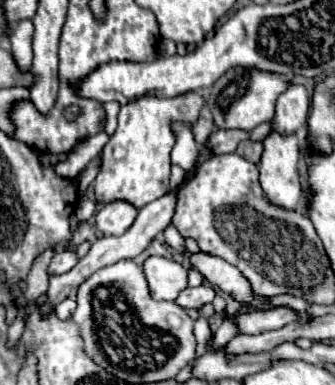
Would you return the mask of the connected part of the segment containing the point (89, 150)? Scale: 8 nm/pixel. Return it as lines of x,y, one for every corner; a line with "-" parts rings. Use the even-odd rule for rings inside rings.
102,130
101,134
93,136
93,138
85,140
85,142
79,142
79,144
69,152
69,162
73,162
73,174
75,174
75,176
87,166
89,160
93,160
95,156
101,154
101,150
103,150
103,146
107,144
107,140
109,140
109,136

